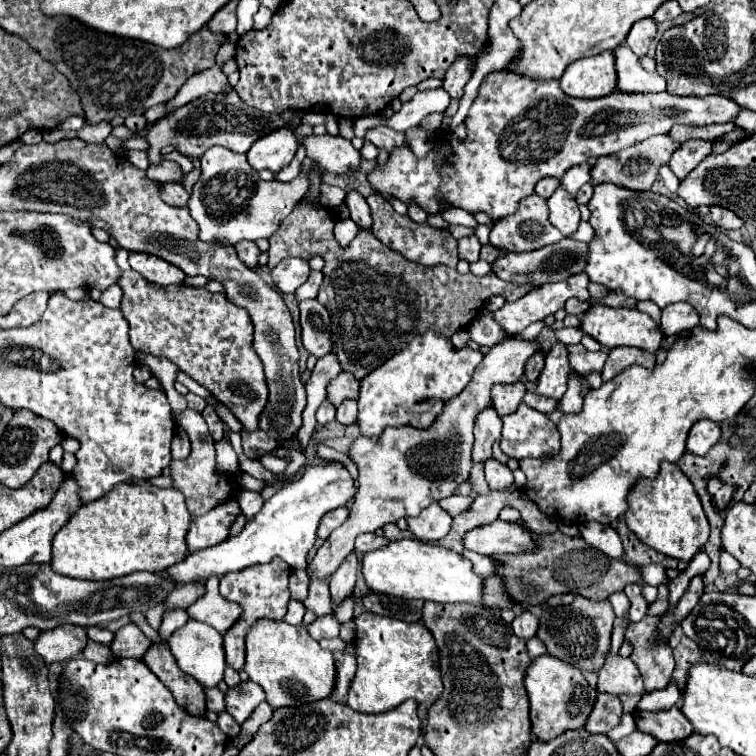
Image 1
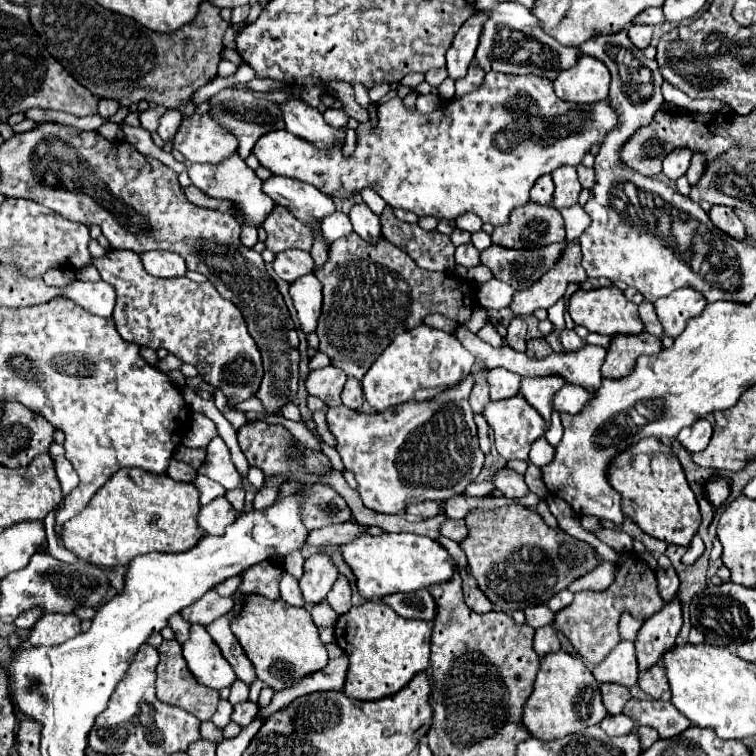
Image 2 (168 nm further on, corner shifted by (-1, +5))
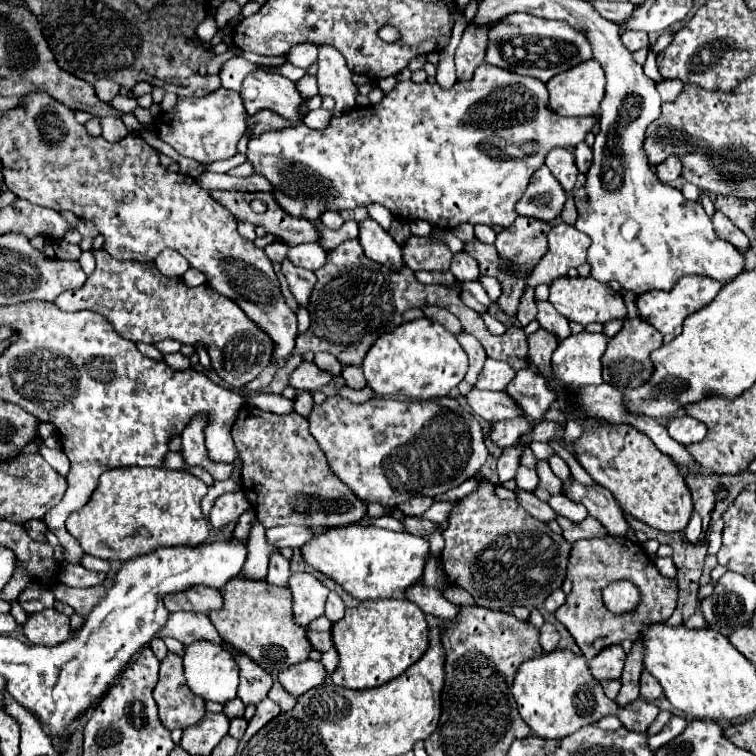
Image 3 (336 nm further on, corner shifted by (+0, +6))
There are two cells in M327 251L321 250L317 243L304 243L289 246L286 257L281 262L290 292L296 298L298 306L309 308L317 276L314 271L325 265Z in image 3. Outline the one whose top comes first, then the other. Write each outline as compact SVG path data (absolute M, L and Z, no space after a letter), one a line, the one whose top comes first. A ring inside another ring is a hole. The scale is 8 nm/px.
M304 243L297 246L289 246L285 259L293 266L316 271L325 265L327 251L321 250L317 243Z
M287 259L281 262L281 266L281 272L284 274L290 292L296 298L295 300L298 306L308 309L317 281L317 276L314 274L314 271L293 266Z

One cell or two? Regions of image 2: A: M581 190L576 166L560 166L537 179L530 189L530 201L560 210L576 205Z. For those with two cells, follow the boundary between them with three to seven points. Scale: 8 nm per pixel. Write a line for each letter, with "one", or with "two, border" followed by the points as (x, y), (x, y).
A: two, border (550, 174), (553, 183), (552, 204)

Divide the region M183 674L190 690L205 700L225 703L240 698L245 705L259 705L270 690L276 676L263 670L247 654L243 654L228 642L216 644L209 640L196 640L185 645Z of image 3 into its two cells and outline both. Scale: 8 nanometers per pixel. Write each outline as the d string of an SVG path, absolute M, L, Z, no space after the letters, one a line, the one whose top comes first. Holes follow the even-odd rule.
M196 640L185 645L183 659L183 674L190 690L205 700L225 703L237 697L239 686L239 668L229 651L221 644L209 640Z
M223 642L221 645L224 650L229 651L239 668L237 697L245 705L259 705L267 697L268 691L276 680L276 676L263 670L247 654L243 654L243 652L240 652L228 642Z

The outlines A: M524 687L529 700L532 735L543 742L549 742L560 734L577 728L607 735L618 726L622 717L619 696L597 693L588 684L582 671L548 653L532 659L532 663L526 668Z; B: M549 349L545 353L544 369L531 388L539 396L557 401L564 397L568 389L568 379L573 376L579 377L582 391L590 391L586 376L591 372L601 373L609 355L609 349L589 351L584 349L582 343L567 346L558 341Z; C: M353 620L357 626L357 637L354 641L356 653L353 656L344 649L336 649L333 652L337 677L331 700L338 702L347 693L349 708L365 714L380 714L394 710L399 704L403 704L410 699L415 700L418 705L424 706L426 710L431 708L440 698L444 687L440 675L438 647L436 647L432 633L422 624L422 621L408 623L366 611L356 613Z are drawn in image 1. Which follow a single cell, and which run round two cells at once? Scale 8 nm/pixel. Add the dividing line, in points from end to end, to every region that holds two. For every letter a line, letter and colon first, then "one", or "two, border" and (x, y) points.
A: two, border (597, 693), (590, 710), (583, 727)
B: two, border (567, 346), (569, 365), (578, 374), (585, 377)
C: two, border (355, 656), (356, 669), (349, 683), (347, 693)

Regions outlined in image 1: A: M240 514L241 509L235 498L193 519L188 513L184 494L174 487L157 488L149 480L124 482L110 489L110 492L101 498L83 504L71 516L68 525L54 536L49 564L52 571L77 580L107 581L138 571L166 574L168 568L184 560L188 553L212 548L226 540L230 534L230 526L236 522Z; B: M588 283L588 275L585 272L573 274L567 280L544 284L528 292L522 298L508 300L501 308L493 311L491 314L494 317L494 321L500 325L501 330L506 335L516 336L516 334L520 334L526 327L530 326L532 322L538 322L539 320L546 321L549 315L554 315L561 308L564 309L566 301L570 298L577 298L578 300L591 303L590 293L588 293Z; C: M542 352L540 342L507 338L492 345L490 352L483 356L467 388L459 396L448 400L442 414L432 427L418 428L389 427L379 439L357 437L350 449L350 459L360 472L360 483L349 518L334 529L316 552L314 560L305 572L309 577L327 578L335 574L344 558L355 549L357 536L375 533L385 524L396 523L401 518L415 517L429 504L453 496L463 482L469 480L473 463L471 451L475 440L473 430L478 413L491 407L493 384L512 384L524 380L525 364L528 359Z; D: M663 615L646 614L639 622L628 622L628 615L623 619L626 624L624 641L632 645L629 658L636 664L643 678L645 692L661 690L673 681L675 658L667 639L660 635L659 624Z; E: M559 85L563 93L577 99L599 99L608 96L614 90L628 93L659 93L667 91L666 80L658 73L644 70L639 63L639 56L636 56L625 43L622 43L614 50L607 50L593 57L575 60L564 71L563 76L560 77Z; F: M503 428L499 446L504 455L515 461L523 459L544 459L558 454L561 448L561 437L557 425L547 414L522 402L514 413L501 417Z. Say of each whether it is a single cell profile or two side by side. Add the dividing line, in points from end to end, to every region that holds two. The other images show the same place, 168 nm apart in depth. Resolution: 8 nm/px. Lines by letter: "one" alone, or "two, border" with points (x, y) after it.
A: two, border (192, 518), (184, 537), (189, 552)
B: one
C: one
D: one
E: two, border (613, 50), (615, 70), (617, 89)
F: one

